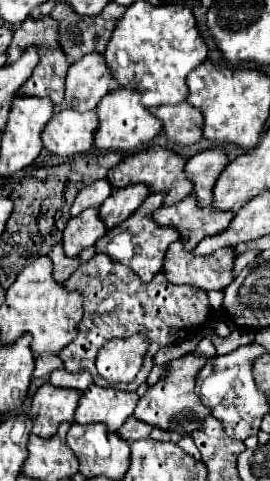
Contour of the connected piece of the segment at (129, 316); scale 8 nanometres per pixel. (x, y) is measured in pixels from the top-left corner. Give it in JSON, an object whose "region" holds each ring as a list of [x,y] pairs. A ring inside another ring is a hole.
{"region":[[[96,253],[88,263],[80,265],[76,273],[72,273],[66,279],[66,289],[80,291],[84,299],[84,315],[78,325],[78,335],[74,341],[70,341],[58,355],[64,361],[66,371],[78,373],[78,371],[90,371],[96,385],[108,385],[96,371],[94,359],[100,347],[112,339],[112,337],[130,337],[136,333],[144,333],[148,339],[148,351],[142,363],[140,373],[132,383],[126,385],[128,391],[136,391],[148,377],[152,369],[152,357],[154,353],[164,347],[172,345],[174,341],[194,335],[206,321],[206,317],[212,313],[208,305],[206,291],[190,285],[174,285],[166,281],[164,273],[156,273],[156,277],[150,283],[138,281],[130,269],[124,265],[112,263],[106,255]]]}

